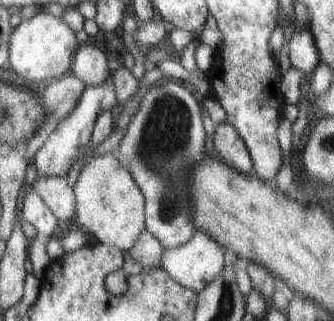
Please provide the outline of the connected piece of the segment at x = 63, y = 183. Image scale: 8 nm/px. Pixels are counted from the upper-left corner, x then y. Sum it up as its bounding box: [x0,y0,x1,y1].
[33,177,78,221]

